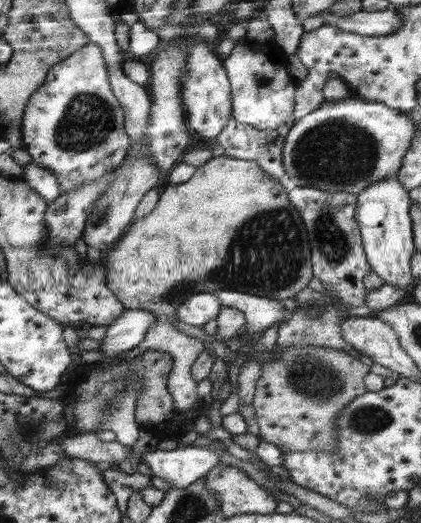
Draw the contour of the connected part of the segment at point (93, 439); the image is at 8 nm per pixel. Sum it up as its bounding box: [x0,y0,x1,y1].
[56,433,131,464]

